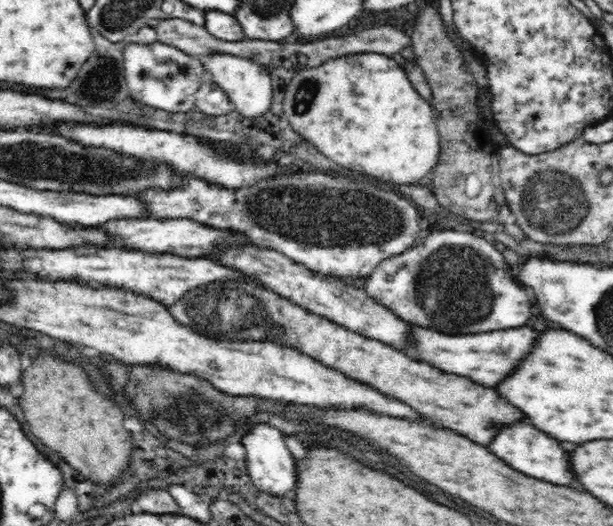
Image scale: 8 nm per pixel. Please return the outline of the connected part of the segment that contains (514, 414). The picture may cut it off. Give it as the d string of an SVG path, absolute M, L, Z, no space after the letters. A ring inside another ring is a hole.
M213 281L209 288L201 285L187 291L181 300L171 305L169 312L177 322L189 324L193 330L215 340L221 336L221 340L259 342L271 336L269 332L273 328L279 328L279 342L285 344L285 347L297 349L389 398L401 400L417 410L423 418L457 430L459 434L483 446L489 444L489 440L495 436L499 424L509 424L521 418L521 412L507 404L493 388L473 384L469 378L443 374L425 362L409 360L403 350L396 350L380 340L361 336L329 319L314 315L285 297L269 292L267 287L257 286L251 281Z

